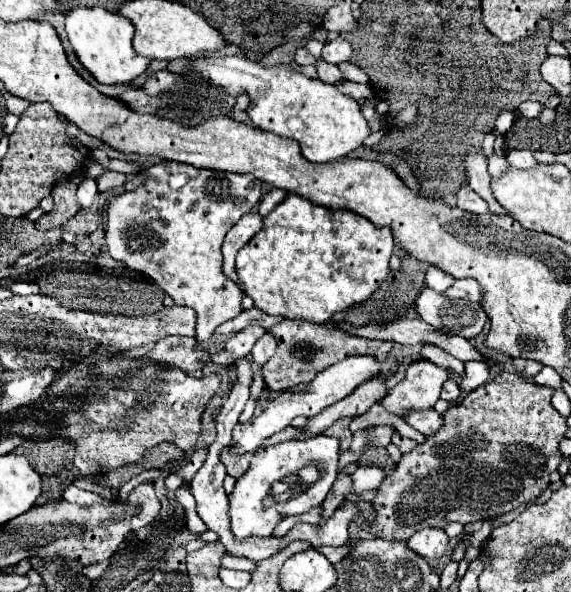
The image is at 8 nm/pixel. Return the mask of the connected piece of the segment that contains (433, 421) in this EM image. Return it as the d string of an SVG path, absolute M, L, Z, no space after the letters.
M433 407L429 411L411 411L409 415L401 415L401 419L405 419L413 429L421 431L423 435L431 435L443 425L441 415Z

